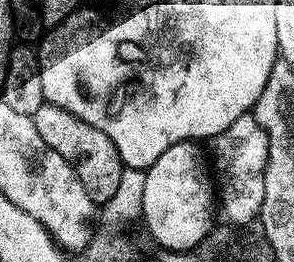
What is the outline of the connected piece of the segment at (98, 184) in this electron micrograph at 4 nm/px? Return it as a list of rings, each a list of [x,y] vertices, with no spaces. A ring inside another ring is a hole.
[[[46,102],[41,106],[41,110],[35,112],[33,119],[41,138],[45,138],[47,145],[53,150],[57,150],[57,154],[61,154],[72,162],[79,162],[79,159],[83,159],[83,168],[81,164],[79,177],[96,205],[102,206],[107,203],[109,198],[113,198],[113,193],[117,191],[117,186],[124,173],[120,169],[118,170],[121,168],[119,151],[103,133],[93,126],[89,126],[89,122],[69,114],[69,110]]]

